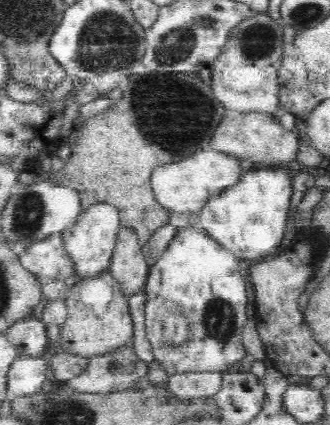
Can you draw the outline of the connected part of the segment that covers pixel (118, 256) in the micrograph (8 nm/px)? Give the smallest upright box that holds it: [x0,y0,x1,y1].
[108,227,149,296]

